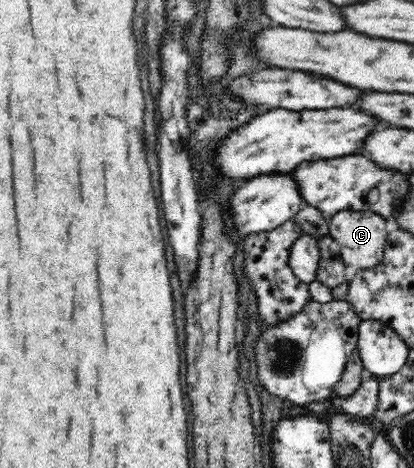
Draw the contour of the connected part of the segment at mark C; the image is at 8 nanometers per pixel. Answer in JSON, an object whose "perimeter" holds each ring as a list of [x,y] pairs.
{"perimeter":[[[338,211],[329,218],[329,236],[340,246],[342,260],[346,266],[371,269],[382,262],[387,241],[386,219],[372,211]]]}

